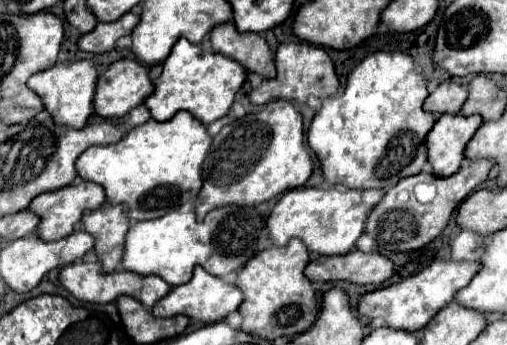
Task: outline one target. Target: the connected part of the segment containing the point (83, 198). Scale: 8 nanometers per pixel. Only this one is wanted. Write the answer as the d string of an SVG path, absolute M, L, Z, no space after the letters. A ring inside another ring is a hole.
M77 181L75 185L67 185L57 191L41 193L35 201L29 203L29 209L33 209L33 213L41 213L41 225L37 227L37 233L41 233L45 241L55 241L75 231L77 223L81 221L83 211L99 209L103 203L105 203L105 191L99 185L89 183L89 181Z

